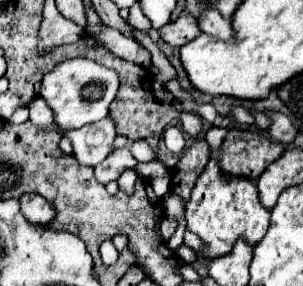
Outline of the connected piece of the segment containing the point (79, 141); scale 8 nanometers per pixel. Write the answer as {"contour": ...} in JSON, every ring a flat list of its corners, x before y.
{"contour":[[105,117,103,121,97,121,95,125,87,125,83,129,63,133,63,135,73,143,75,159,81,165,89,165,89,167,95,167,111,153,111,145,117,137,109,117]]}

